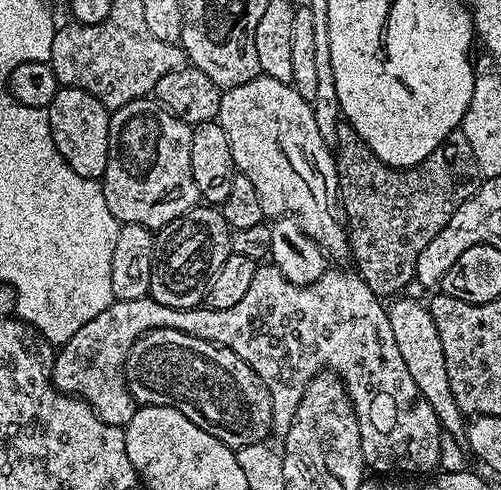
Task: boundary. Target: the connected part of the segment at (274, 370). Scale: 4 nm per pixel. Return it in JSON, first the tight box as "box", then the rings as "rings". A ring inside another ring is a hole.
{"box":[51,262,444,474],"rings":[[[267,262],[262,266],[256,267],[253,274],[253,282],[249,286],[249,291],[241,297],[241,302],[237,302],[233,306],[229,306],[229,310],[213,310],[206,306],[198,308],[174,308],[173,306],[165,306],[161,302],[151,299],[150,295],[141,298],[133,298],[132,300],[112,300],[111,305],[105,310],[101,310],[101,314],[97,314],[97,318],[93,318],[93,322],[85,322],[85,326],[81,326],[81,330],[77,330],[77,334],[73,334],[73,338],[69,338],[69,342],[65,342],[56,351],[55,365],[51,367],[51,383],[65,392],[69,396],[77,396],[89,405],[94,412],[101,418],[101,422],[112,424],[118,428],[123,428],[133,418],[136,410],[136,402],[131,396],[131,391],[127,388],[127,383],[123,377],[123,367],[127,361],[129,350],[135,344],[135,339],[152,332],[154,328],[172,328],[173,330],[181,330],[185,334],[189,334],[193,338],[201,338],[207,340],[211,344],[219,344],[222,348],[233,350],[233,354],[237,354],[237,358],[241,358],[249,365],[257,374],[257,378],[261,378],[261,382],[269,390],[269,398],[271,399],[271,432],[279,435],[279,438],[286,438],[289,434],[289,426],[295,421],[297,414],[297,406],[301,402],[301,398],[305,394],[305,390],[309,386],[309,382],[314,376],[319,375],[324,370],[330,370],[336,373],[340,380],[343,381],[347,392],[351,395],[351,401],[355,407],[357,414],[357,426],[361,430],[361,450],[363,451],[363,463],[368,469],[371,468],[375,474],[431,474],[440,467],[439,455],[441,454],[441,444],[444,433],[441,431],[437,422],[437,414],[433,412],[433,407],[420,396],[417,383],[413,382],[412,375],[409,374],[405,361],[401,358],[401,353],[397,350],[397,341],[393,336],[393,329],[390,320],[387,317],[387,308],[384,301],[373,294],[373,290],[369,290],[369,286],[357,274],[350,271],[342,272],[342,267],[331,266],[327,271],[321,274],[321,278],[312,284],[294,284],[285,278],[285,274],[281,274],[281,270],[277,270],[275,265]]]}

